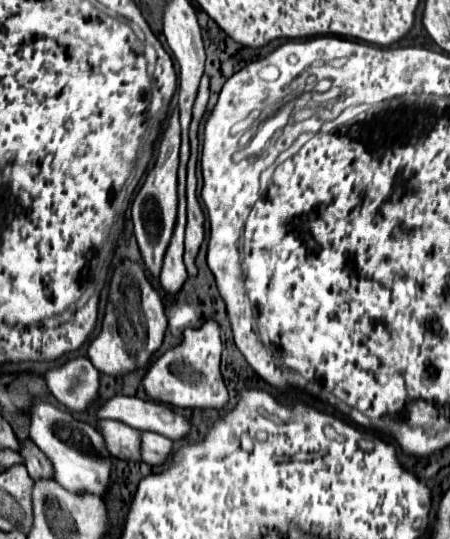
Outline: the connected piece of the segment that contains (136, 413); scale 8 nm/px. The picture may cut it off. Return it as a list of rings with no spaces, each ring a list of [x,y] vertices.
[[[114,396],[108,398],[96,412],[98,418],[120,420],[136,430],[150,430],[170,440],[180,440],[188,434],[188,420],[170,408],[154,402],[146,402],[132,396]]]

